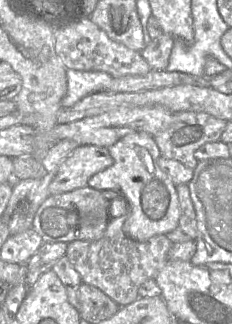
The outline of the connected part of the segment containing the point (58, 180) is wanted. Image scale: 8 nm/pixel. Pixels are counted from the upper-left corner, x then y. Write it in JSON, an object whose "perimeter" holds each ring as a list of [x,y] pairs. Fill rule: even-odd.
{"perimeter":[[[79,145],[59,166],[48,186],[50,195],[88,186],[93,175],[110,167],[113,162],[107,147]]]}

